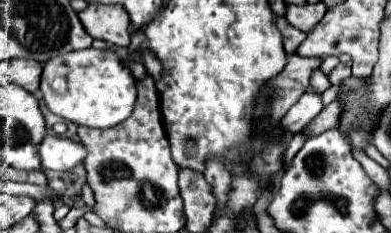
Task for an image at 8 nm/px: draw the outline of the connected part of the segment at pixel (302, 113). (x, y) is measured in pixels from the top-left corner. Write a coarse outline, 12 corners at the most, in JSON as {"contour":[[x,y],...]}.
{"contour":[[318,93],[304,97],[282,117],[290,133],[300,133],[320,111]]}

